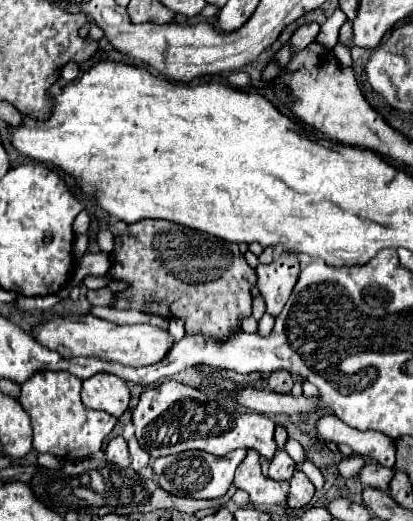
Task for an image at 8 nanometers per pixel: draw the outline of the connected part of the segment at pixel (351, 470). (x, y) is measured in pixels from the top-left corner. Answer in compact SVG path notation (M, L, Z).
M347 457L339 463L339 475L343 475L345 479L351 479L351 477L357 477L359 471L363 469L365 461L361 457Z

